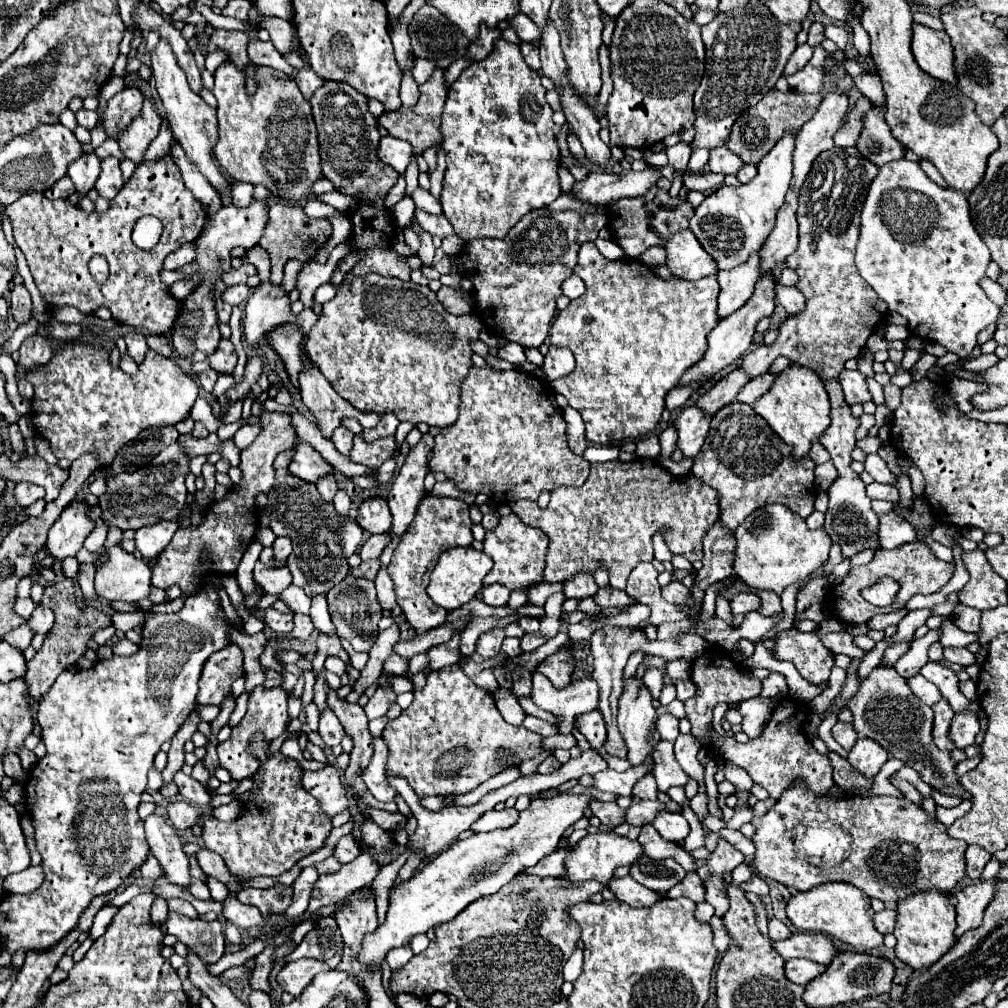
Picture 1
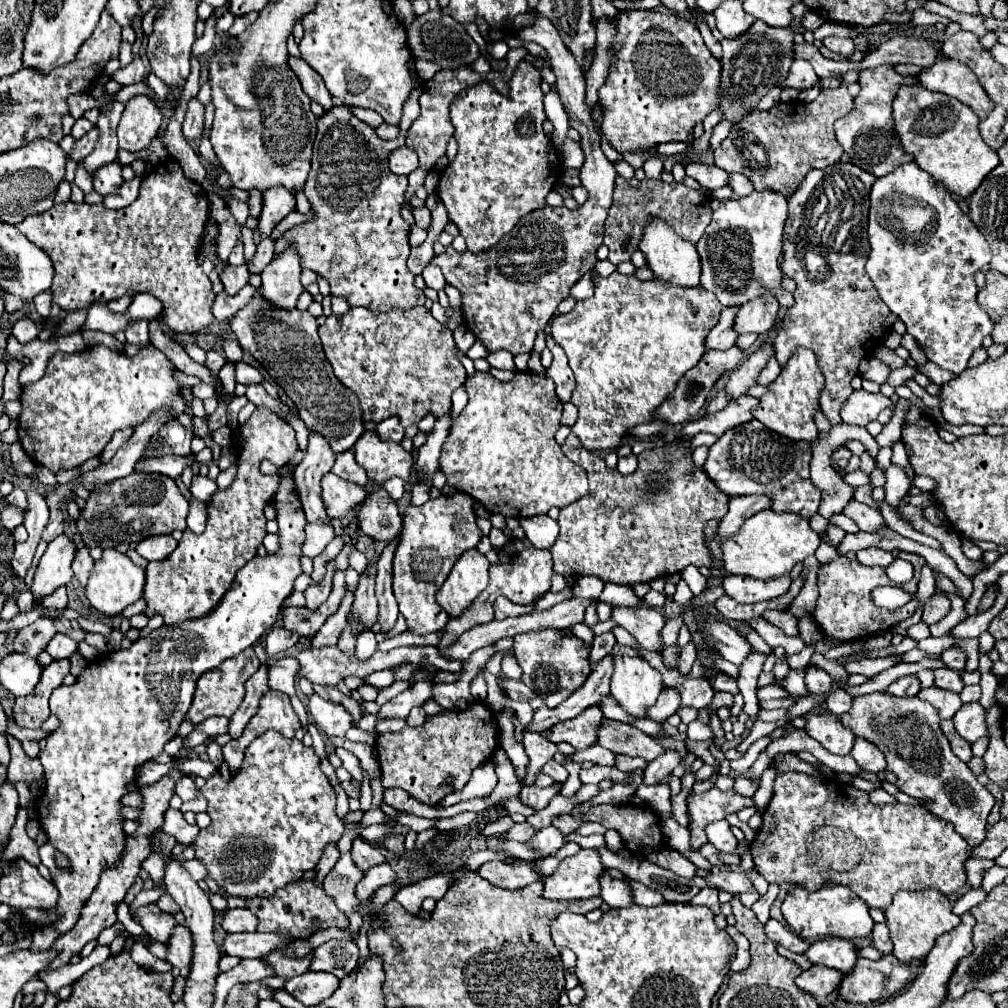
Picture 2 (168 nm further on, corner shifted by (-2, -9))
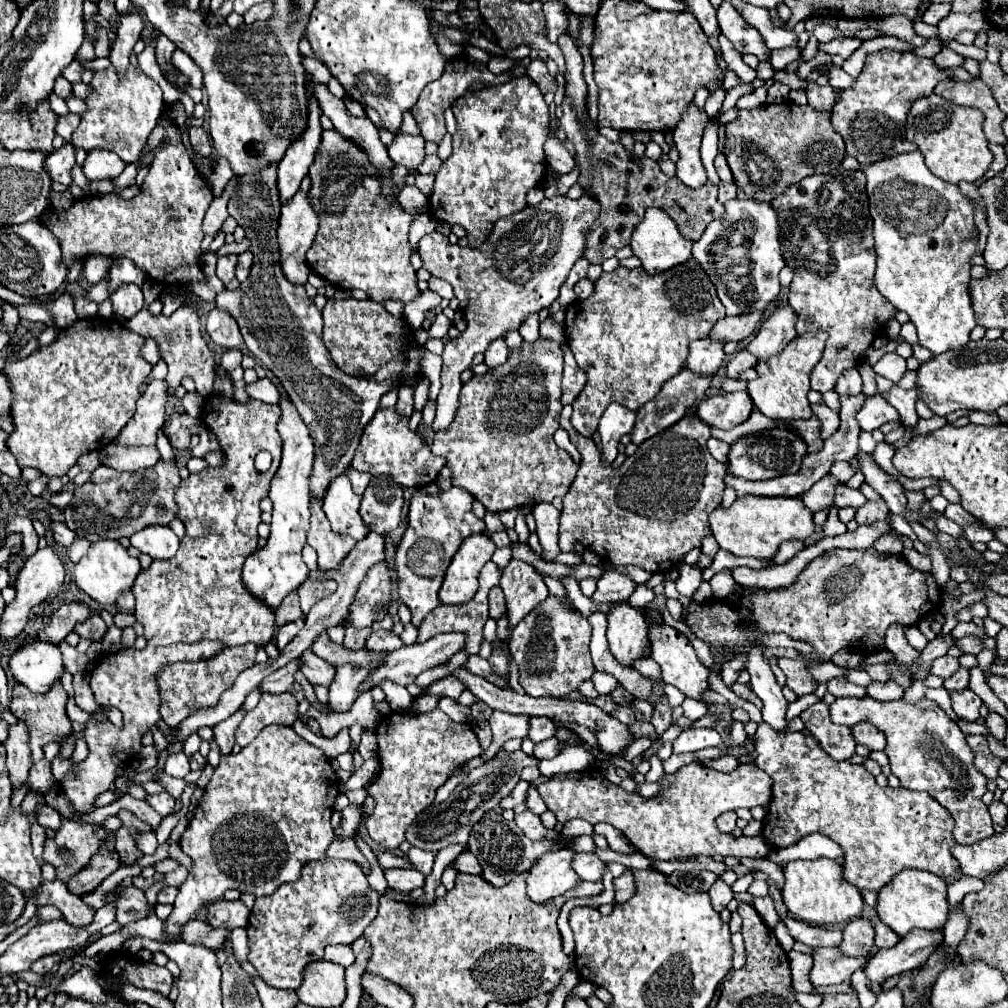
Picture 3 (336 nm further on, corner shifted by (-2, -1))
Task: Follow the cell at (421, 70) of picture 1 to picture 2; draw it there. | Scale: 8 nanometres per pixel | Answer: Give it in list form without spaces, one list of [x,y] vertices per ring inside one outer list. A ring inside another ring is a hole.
[[[417,60],[416,71],[418,77],[422,79],[423,82],[427,82],[427,80],[431,80],[431,78],[435,76],[435,72],[439,72],[439,66],[431,61]]]

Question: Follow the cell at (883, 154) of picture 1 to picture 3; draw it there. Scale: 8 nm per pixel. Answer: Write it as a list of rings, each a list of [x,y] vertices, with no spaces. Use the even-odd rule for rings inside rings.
[[[879,50],[879,52],[869,54],[867,60],[865,60],[863,70],[859,74],[859,78],[855,80],[855,84],[851,88],[847,88],[843,92],[841,100],[833,106],[835,110],[833,110],[831,122],[833,122],[833,128],[843,136],[845,146],[847,146],[847,154],[853,156],[853,158],[857,158],[857,162],[861,166],[869,166],[869,164],[881,162],[885,158],[893,158],[897,154],[909,152],[909,150],[905,150],[905,138],[895,138],[895,124],[903,126],[913,100],[929,96],[933,92],[935,84],[941,82],[941,80],[945,80],[945,78],[947,76],[941,72],[939,66],[933,64],[931,58],[921,58],[921,56],[915,56],[913,52]]]

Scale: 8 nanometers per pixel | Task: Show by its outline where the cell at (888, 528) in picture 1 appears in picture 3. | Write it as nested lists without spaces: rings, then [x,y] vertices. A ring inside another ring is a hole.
[[[839,484],[837,490],[835,490],[835,504],[839,508],[845,508],[845,506],[861,508],[865,502],[867,502],[867,498],[859,490],[853,490],[853,488],[845,486],[845,484]]]

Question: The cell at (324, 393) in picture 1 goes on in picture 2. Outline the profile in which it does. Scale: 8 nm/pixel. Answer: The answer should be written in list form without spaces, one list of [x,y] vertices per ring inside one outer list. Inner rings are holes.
[[[309,434],[307,454],[295,470],[295,484],[309,524],[311,522],[327,524],[329,520],[321,500],[321,478],[323,474],[331,472],[333,462],[335,462],[335,456],[331,454],[331,448],[327,446],[327,442],[323,442],[319,434]]]

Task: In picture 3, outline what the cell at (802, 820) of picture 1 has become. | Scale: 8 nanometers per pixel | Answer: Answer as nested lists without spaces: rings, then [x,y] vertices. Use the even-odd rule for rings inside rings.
[[[763,720],[759,722],[759,728],[753,738],[753,748],[757,752],[755,762],[773,778],[773,796],[763,818],[763,838],[765,842],[769,842],[773,850],[793,846],[803,836],[809,836],[813,832],[825,834],[843,848],[843,878],[859,890],[871,890],[875,894],[905,868],[927,870],[941,878],[959,872],[959,862],[951,856],[951,846],[957,844],[953,838],[955,822],[951,814],[927,792],[911,792],[905,788],[881,788],[861,764],[851,764],[849,760],[835,762],[831,756],[823,752],[815,738],[807,738],[799,732],[775,734],[775,730],[771,730],[771,726],[767,726],[767,722]]]

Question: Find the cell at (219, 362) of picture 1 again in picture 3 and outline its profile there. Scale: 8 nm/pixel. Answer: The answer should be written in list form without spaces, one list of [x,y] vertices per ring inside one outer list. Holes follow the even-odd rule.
[[[211,310],[207,316],[207,334],[211,336],[211,340],[225,348],[241,348],[243,346],[243,338],[239,332],[237,322],[223,310]]]

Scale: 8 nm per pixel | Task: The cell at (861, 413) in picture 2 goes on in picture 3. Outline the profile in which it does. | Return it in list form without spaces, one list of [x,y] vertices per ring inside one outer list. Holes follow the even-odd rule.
[[[881,394],[865,396],[865,402],[857,412],[857,422],[861,430],[867,430],[867,432],[871,432],[873,428],[881,428],[881,424],[891,422],[895,418],[899,418],[897,410]]]

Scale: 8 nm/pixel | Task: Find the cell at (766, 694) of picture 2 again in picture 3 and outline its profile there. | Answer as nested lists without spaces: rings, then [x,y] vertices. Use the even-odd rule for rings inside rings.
[[[819,700],[811,704],[803,714],[801,720],[807,730],[821,742],[821,748],[835,760],[847,760],[855,752],[855,740],[851,736],[851,728],[839,726],[831,722],[829,704]]]

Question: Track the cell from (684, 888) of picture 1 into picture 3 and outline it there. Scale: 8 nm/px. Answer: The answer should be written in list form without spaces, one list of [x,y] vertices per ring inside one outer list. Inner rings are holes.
[[[717,878],[715,884],[713,884],[711,890],[709,890],[709,896],[711,896],[713,908],[715,908],[717,912],[721,912],[721,910],[729,904],[729,900],[733,898],[733,890],[731,890],[721,878]]]

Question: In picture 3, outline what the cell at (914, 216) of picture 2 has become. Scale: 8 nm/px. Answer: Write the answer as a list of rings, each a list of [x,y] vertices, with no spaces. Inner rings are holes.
[[[919,150],[871,164],[863,168],[863,172],[867,176],[869,212],[873,218],[873,238],[877,250],[875,284],[879,292],[897,310],[909,314],[911,322],[917,328],[919,344],[931,350],[935,356],[965,346],[969,342],[971,330],[977,326],[969,296],[971,258],[979,248],[971,200],[965,198],[955,184],[933,176],[933,172],[925,166]]]

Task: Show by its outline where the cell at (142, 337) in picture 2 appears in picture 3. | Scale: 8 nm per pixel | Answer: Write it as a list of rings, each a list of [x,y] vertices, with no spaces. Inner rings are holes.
[[[123,284],[119,290],[115,290],[110,295],[111,304],[113,304],[113,312],[117,316],[123,316],[123,318],[133,318],[143,306],[145,306],[145,300],[143,300],[143,292],[139,286],[135,284]]]

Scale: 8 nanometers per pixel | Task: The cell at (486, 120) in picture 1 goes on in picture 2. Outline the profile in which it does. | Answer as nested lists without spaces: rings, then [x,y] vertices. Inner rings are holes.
[[[521,62],[519,64],[519,70],[515,70],[513,78],[511,78],[511,90],[509,90],[509,96],[503,98],[493,86],[471,86],[467,90],[463,90],[463,94],[459,94],[453,102],[451,102],[451,122],[455,126],[455,138],[459,142],[459,152],[455,156],[455,160],[443,170],[441,178],[439,178],[439,188],[437,188],[437,198],[445,204],[445,210],[449,214],[449,220],[459,228],[461,236],[465,238],[467,242],[467,250],[477,254],[477,252],[485,252],[489,250],[491,246],[495,246],[495,242],[499,242],[525,214],[533,212],[533,210],[539,210],[545,206],[545,196],[555,188],[555,184],[559,182],[559,176],[563,172],[563,166],[559,162],[559,156],[557,156],[557,150],[551,142],[551,138],[543,132],[543,120],[545,120],[545,110],[543,110],[543,92],[539,88],[541,84],[541,74],[533,68],[533,64],[529,62]]]

